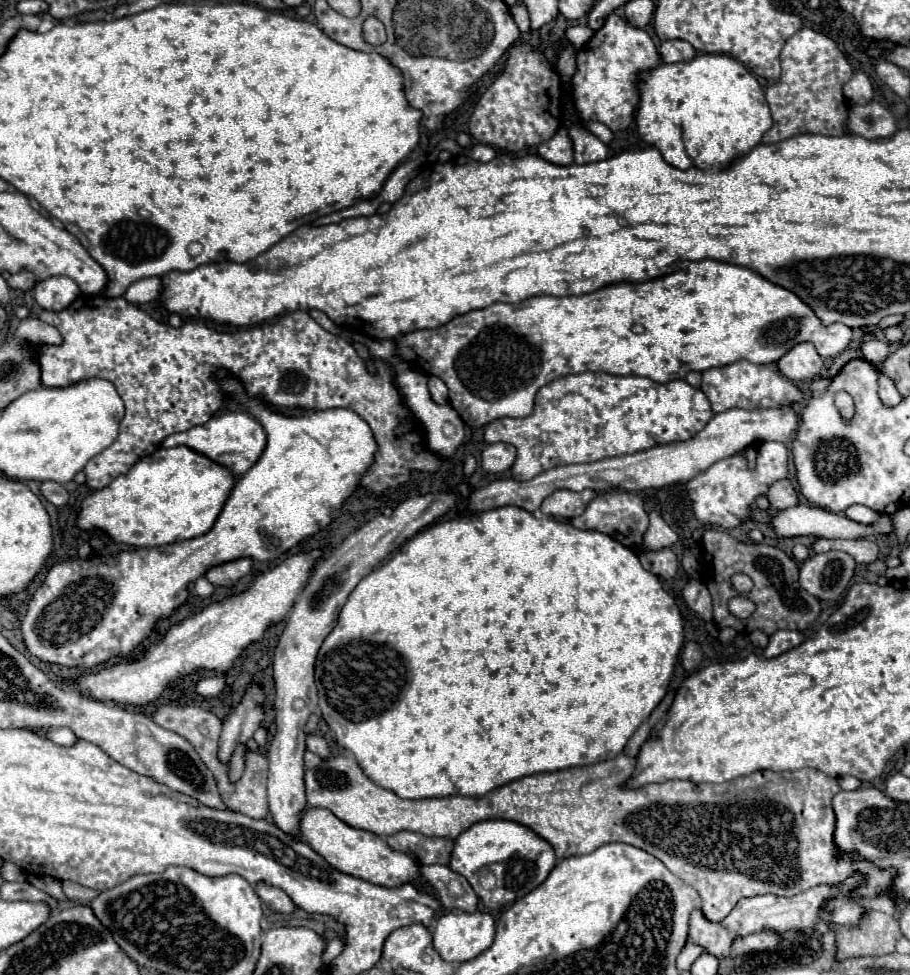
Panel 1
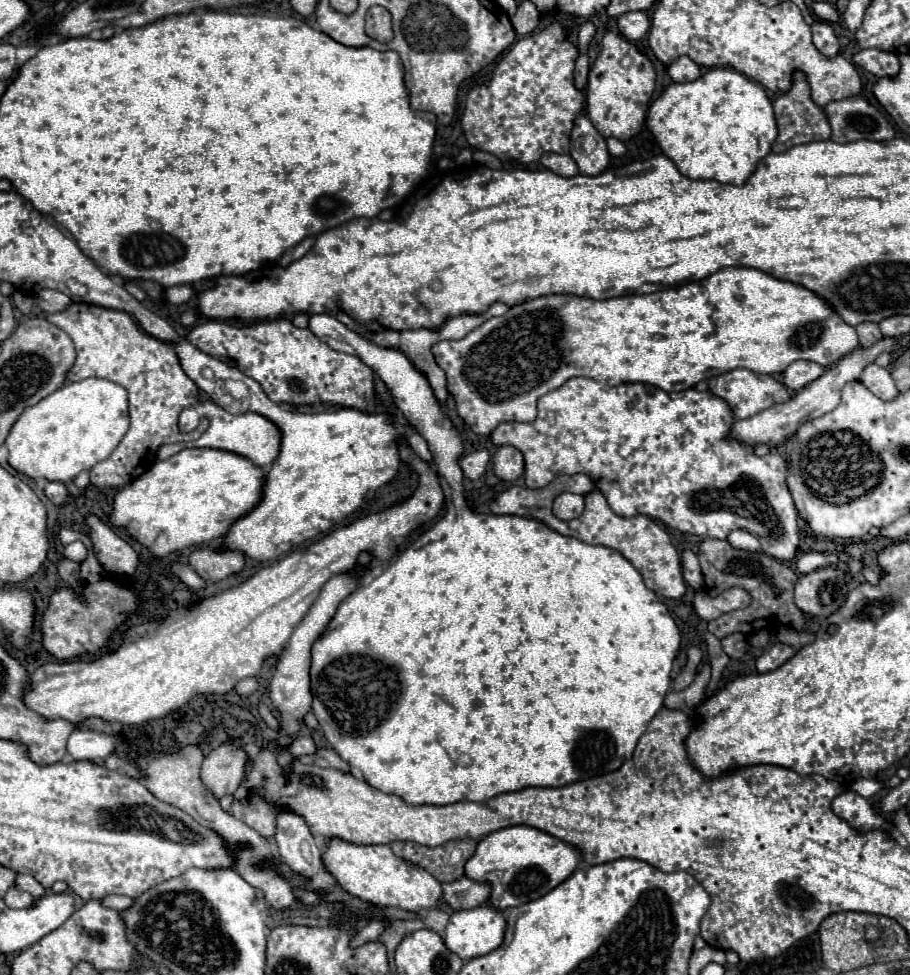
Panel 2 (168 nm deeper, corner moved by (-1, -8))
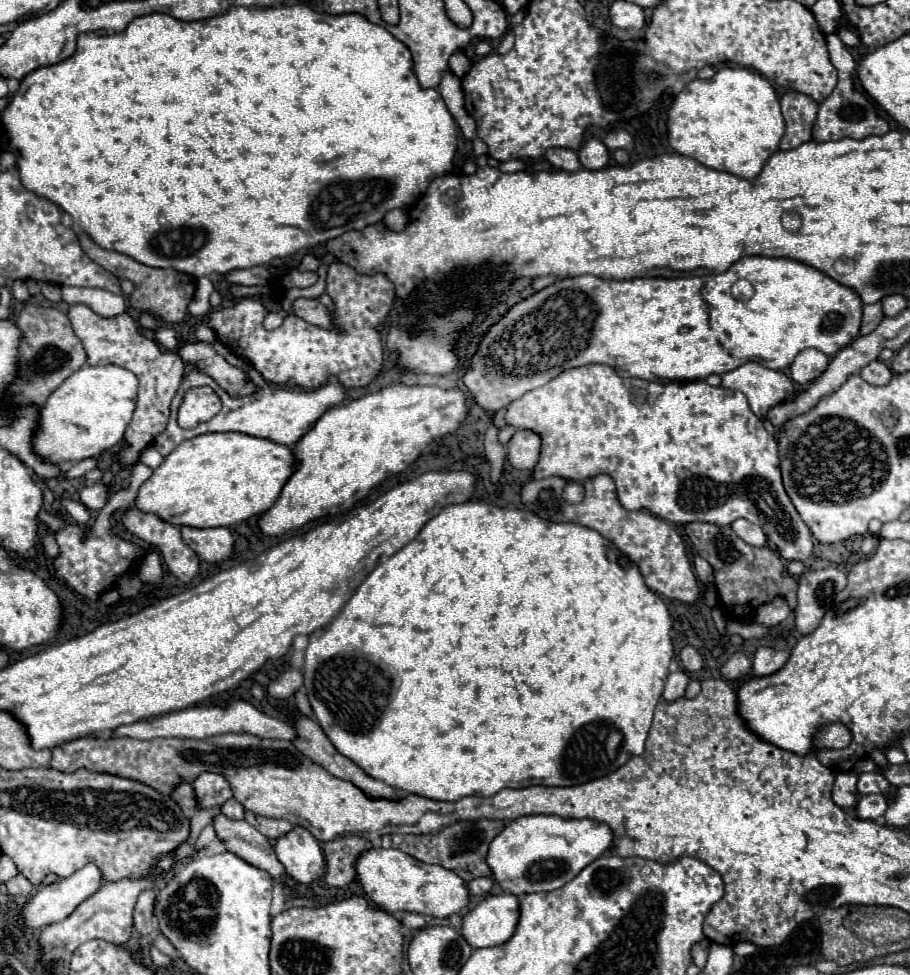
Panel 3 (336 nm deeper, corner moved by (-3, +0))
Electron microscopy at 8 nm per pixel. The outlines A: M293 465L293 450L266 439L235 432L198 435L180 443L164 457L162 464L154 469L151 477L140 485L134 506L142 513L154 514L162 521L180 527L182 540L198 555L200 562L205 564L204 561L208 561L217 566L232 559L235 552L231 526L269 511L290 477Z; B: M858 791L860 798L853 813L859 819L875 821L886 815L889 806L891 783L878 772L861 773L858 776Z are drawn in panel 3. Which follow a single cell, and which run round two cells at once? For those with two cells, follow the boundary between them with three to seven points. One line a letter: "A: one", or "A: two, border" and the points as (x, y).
A: two, border (180, 527), (184, 525), (196, 528), (226, 526), (229, 529)
B: two, border (861, 796), (863, 794), (882, 792), (889, 797)

